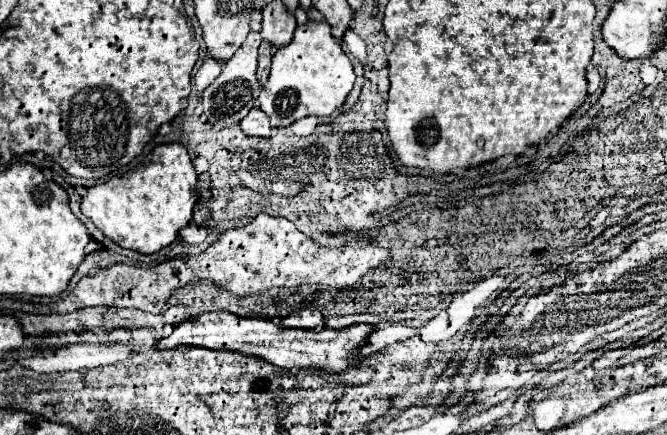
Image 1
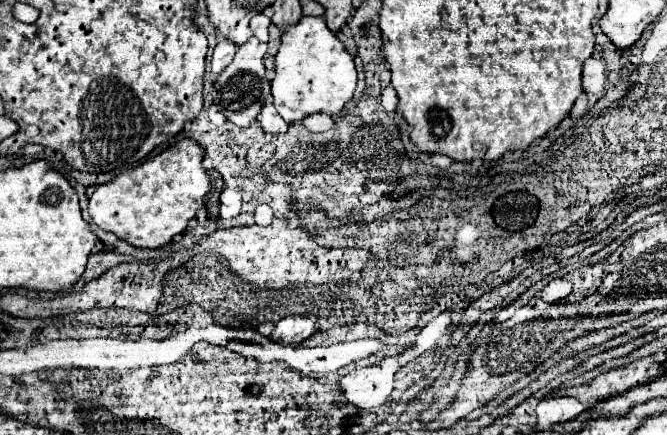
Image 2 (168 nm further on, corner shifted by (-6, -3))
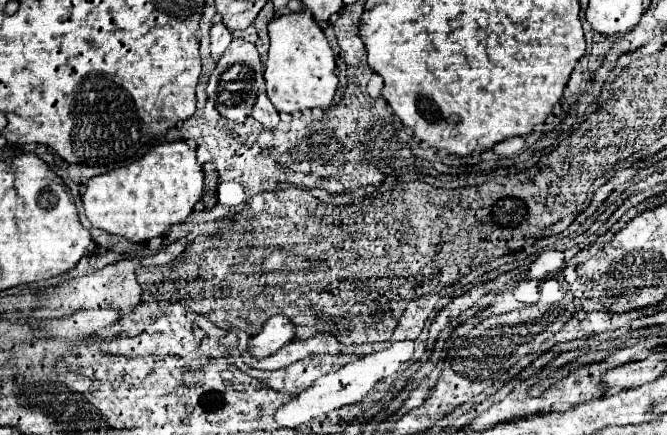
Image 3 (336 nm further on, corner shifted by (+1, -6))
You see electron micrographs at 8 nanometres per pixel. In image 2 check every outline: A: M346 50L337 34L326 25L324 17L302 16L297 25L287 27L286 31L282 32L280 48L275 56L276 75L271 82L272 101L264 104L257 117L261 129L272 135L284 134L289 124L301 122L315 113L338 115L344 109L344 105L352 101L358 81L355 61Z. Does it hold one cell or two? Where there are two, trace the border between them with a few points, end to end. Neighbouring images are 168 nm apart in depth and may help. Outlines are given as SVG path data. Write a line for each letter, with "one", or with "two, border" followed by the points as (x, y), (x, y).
A: two, border (272, 101), (275, 110), (288, 124)

